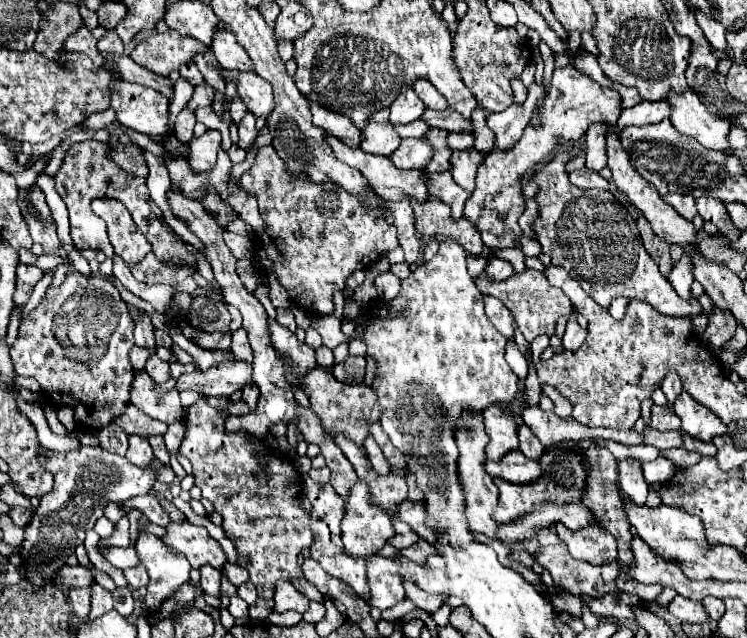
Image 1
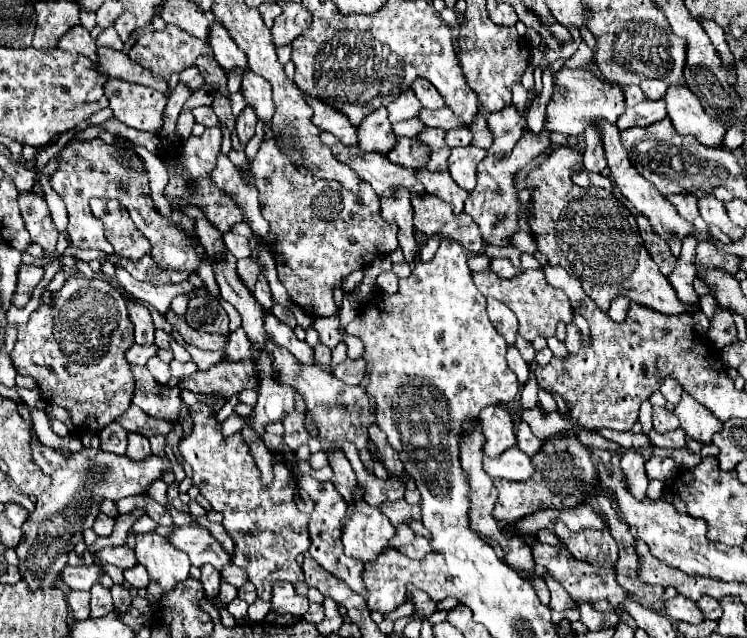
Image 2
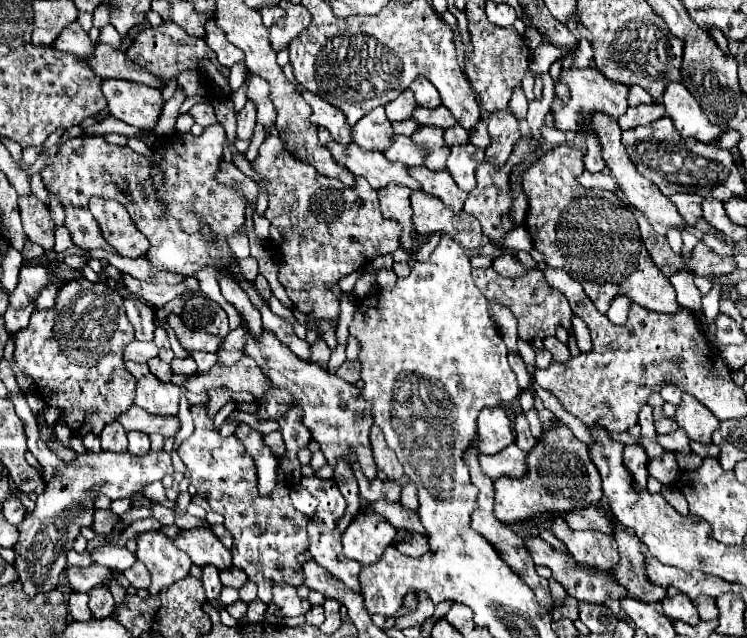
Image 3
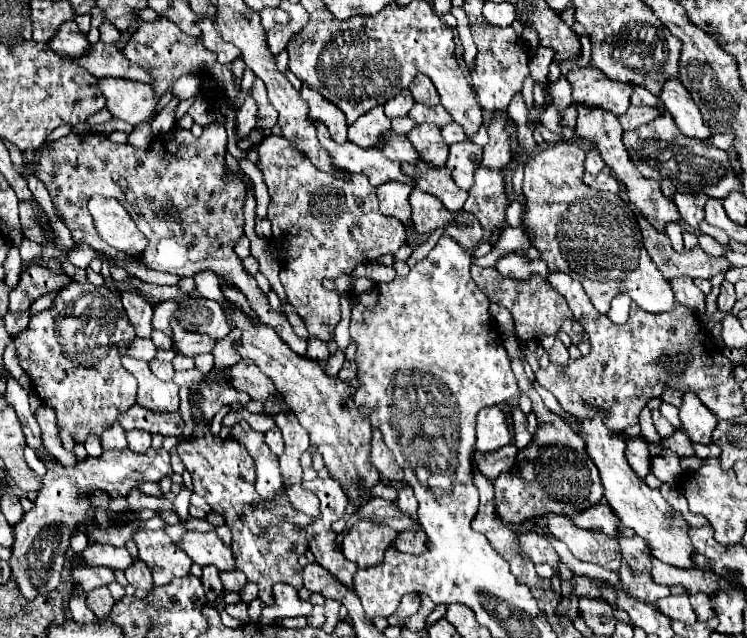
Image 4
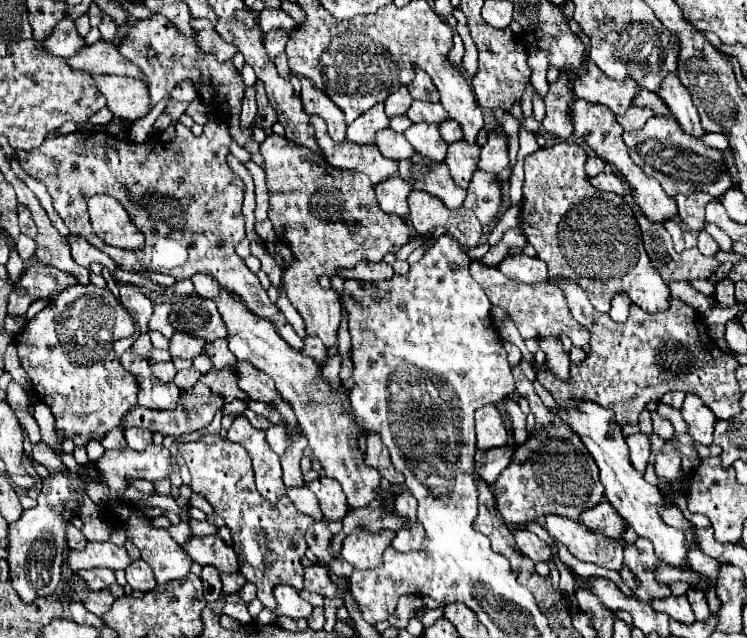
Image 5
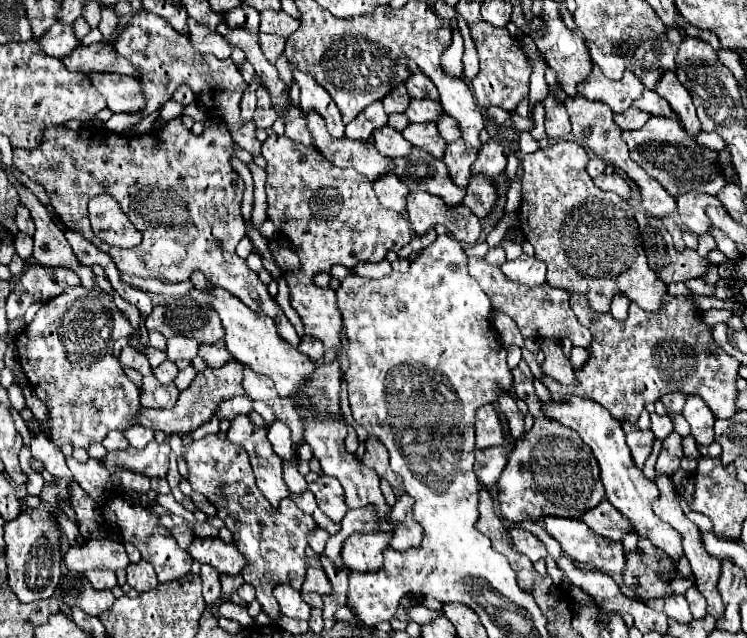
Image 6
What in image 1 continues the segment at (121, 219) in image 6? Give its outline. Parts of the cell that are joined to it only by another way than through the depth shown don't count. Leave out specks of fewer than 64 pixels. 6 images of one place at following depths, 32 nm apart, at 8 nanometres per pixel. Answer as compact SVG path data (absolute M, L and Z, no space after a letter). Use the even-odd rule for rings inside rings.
M98 198L92 202L92 210L106 222L114 252L122 256L130 266L138 264L152 250L150 242L138 230L122 202L114 198Z

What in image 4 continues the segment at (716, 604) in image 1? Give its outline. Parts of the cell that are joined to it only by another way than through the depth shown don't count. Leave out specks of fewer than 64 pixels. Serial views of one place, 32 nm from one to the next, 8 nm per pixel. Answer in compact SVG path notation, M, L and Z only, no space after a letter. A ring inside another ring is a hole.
M698 594L698 596L690 596L690 602L694 604L694 612L698 616L698 620L710 620L712 616L716 616L714 608L712 608L712 598L706 594Z

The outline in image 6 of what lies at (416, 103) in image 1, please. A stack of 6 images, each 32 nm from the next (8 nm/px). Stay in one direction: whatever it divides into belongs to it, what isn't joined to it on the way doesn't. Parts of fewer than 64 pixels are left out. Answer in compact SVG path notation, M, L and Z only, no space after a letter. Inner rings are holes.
M400 84L394 92L390 92L390 96L386 96L384 102L384 110L386 114L396 114L396 112L406 112L408 104L410 104L410 96L404 84Z

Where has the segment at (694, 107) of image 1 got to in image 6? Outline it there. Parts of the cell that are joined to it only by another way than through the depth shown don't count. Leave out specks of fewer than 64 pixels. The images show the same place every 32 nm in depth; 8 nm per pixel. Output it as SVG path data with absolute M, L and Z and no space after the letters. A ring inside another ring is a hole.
M666 72L666 76L662 76L662 80L658 82L658 88L656 88L656 94L662 96L670 104L670 108L676 112L682 128L690 136L698 136L702 132L692 98L686 92L686 88L682 84L678 84L678 78L674 72Z

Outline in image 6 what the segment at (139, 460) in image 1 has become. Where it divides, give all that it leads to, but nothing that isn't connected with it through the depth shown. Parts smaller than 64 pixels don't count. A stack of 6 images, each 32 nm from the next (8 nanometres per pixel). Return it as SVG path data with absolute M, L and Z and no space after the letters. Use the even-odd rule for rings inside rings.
M132 426L132 428L128 428L124 434L126 434L130 446L134 446L134 448L144 448L148 442L154 440L154 430L150 430L150 428Z

